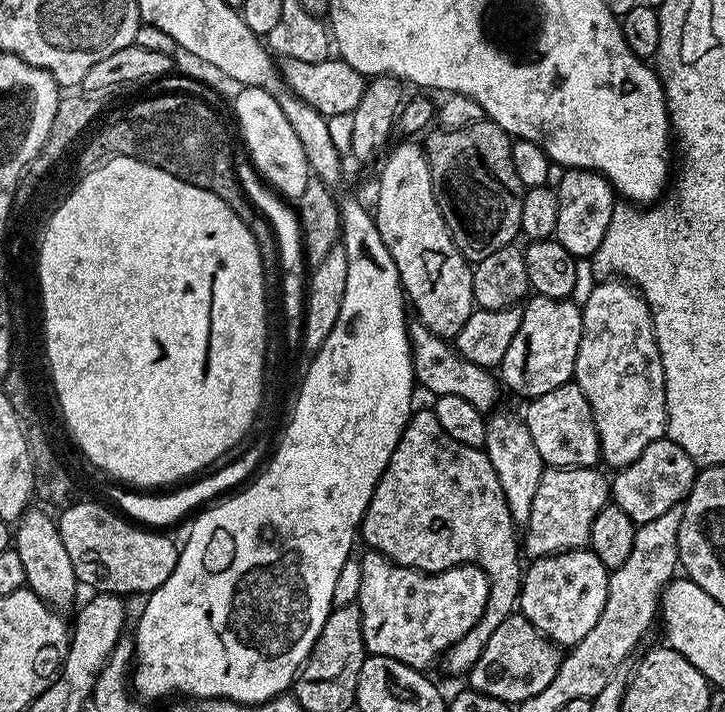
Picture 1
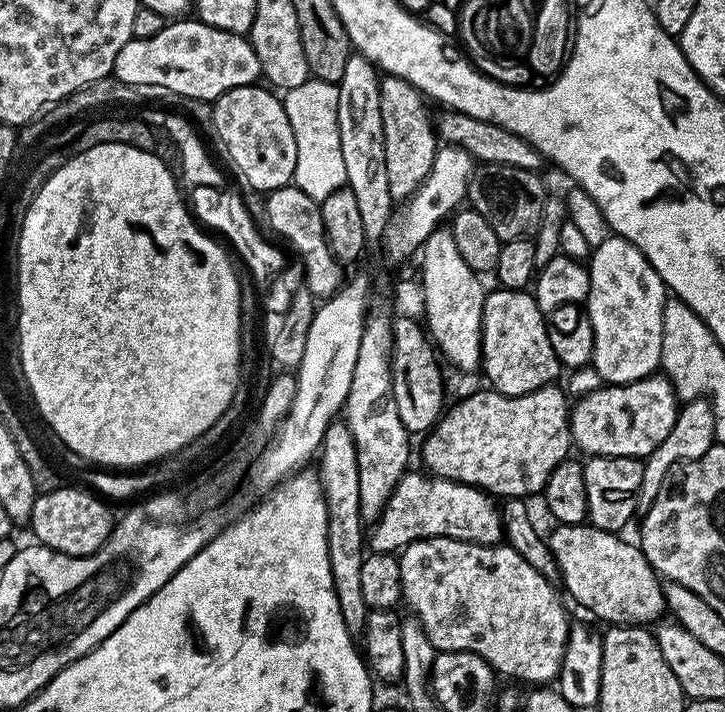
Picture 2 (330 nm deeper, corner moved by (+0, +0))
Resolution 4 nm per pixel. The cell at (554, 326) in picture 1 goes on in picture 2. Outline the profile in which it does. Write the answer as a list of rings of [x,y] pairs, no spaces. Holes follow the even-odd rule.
[[[493,288],[493,292],[491,289],[484,297],[480,355],[482,373],[492,383],[489,385],[504,396],[521,396],[553,383],[557,379],[555,376],[562,372],[562,366],[554,354],[554,346],[550,346],[546,313],[538,306],[535,295],[531,291],[518,288]]]

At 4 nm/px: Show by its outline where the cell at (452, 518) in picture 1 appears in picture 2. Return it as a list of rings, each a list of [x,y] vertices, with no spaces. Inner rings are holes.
[[[555,383],[547,384],[544,388],[534,390],[530,394],[522,394],[521,396],[504,396],[495,390],[487,390],[488,392],[476,392],[473,396],[468,396],[465,400],[460,400],[456,405],[449,407],[447,411],[441,415],[436,422],[436,427],[431,429],[430,434],[423,437],[424,440],[424,464],[433,476],[441,476],[447,480],[457,480],[463,484],[473,484],[475,488],[481,488],[482,491],[491,494],[493,497],[499,498],[529,498],[535,494],[543,493],[546,482],[550,478],[550,474],[554,474],[554,470],[562,461],[569,459],[570,453],[573,451],[572,431],[568,425],[570,415],[570,400],[566,395],[563,387],[556,388]]]

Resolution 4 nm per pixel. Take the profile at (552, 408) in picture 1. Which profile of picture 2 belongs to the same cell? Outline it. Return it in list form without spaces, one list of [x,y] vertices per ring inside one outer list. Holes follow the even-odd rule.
[[[653,374],[638,382],[609,384],[579,397],[571,405],[568,425],[577,449],[593,456],[635,456],[646,458],[674,430],[678,397],[663,374]]]

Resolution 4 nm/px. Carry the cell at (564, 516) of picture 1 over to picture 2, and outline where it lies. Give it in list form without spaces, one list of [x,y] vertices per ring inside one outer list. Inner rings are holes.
[[[405,472],[396,489],[390,494],[382,514],[371,525],[366,544],[372,552],[396,554],[416,540],[439,536],[471,544],[501,543],[504,521],[500,518],[500,508],[491,504],[493,501],[489,493],[475,488],[473,484],[463,484],[457,480],[420,472]]]

